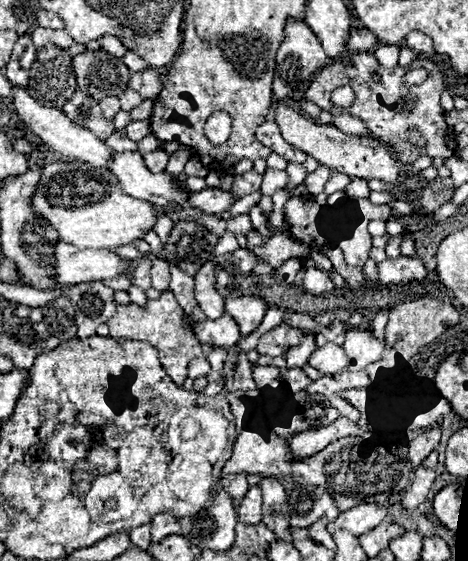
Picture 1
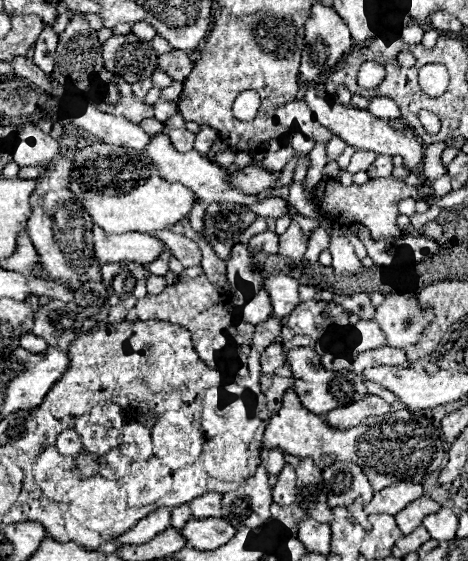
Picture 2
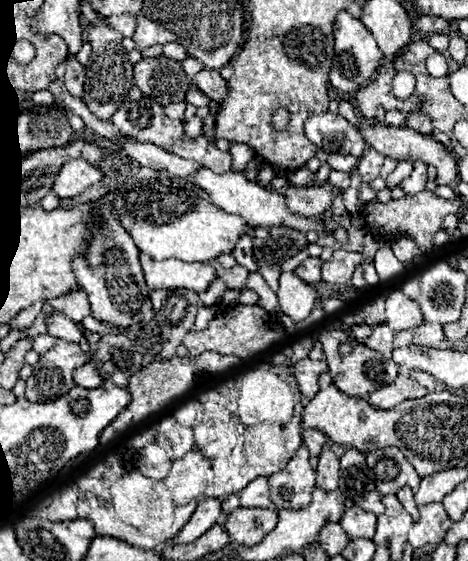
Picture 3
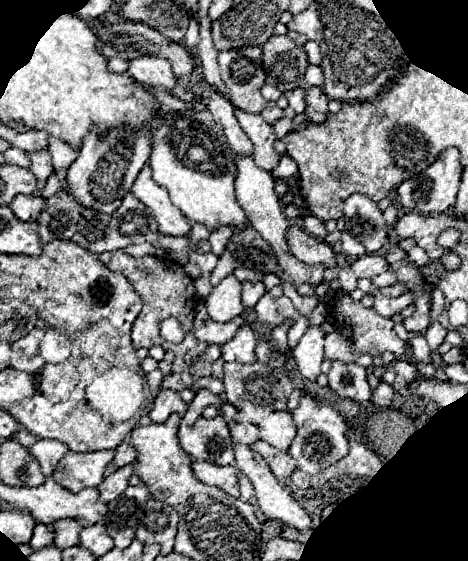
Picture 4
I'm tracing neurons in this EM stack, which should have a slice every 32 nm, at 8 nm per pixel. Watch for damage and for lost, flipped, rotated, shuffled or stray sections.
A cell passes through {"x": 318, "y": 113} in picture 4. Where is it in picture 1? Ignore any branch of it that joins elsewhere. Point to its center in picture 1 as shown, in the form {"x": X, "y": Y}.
{"x": 149, "y": 85}

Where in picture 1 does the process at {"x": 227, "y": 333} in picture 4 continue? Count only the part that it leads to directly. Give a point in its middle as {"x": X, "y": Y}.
{"x": 225, "y": 334}

